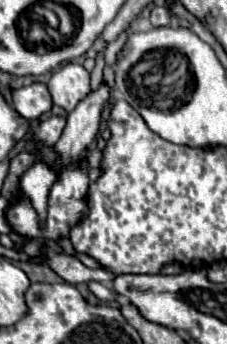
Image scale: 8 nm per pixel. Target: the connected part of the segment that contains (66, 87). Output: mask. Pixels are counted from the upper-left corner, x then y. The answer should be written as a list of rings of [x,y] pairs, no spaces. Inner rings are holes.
[[[68,62],[52,74],[48,80],[48,90],[54,104],[66,112],[72,112],[76,104],[90,92],[90,72],[82,64]]]

